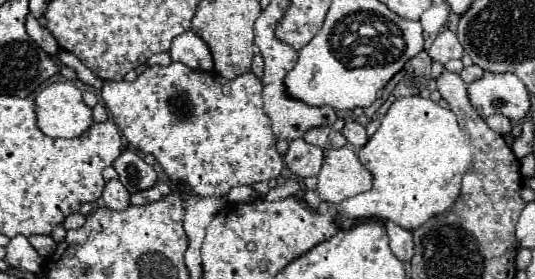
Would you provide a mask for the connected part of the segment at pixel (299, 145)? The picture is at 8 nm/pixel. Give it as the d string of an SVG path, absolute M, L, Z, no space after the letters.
M298 138L298 140L290 142L290 148L288 148L284 160L294 176L308 178L308 176L316 176L320 172L322 162L324 162L324 152L318 146L306 144L302 138Z

